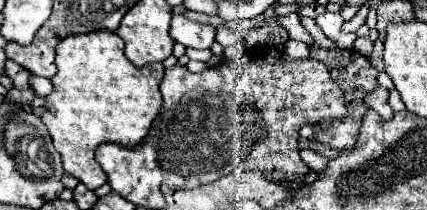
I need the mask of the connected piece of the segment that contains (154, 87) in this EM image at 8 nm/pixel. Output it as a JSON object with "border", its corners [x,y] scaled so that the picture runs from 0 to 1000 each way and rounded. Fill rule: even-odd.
{"border":[[[215,148],[192,167],[159,167],[150,176],[131,224],[131,319],[136,348],[122,367],[122,443],[108,462],[112,538],[98,548],[98,576],[112,605],[112,633],[126,671],[126,700],[145,729],[150,814],[183,843],[201,890],[225,900],[248,871],[248,824],[220,757],[220,719],[239,681],[272,681],[286,700],[314,700],[323,690],[365,548],[379,510],[379,452],[375,452],[375,386],[384,357],[379,300],[351,300],[342,319],[309,310],[290,262],[290,205],[286,186],[262,148]]]}

